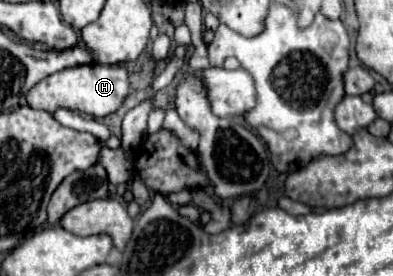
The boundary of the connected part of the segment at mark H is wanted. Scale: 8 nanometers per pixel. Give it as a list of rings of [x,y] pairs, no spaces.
[[[88,64],[88,66],[64,68],[48,78],[44,78],[28,92],[26,98],[34,110],[56,112],[58,108],[66,108],[66,110],[90,114],[94,118],[104,118],[104,116],[116,112],[128,94],[130,94],[130,78],[128,78],[126,68]]]

